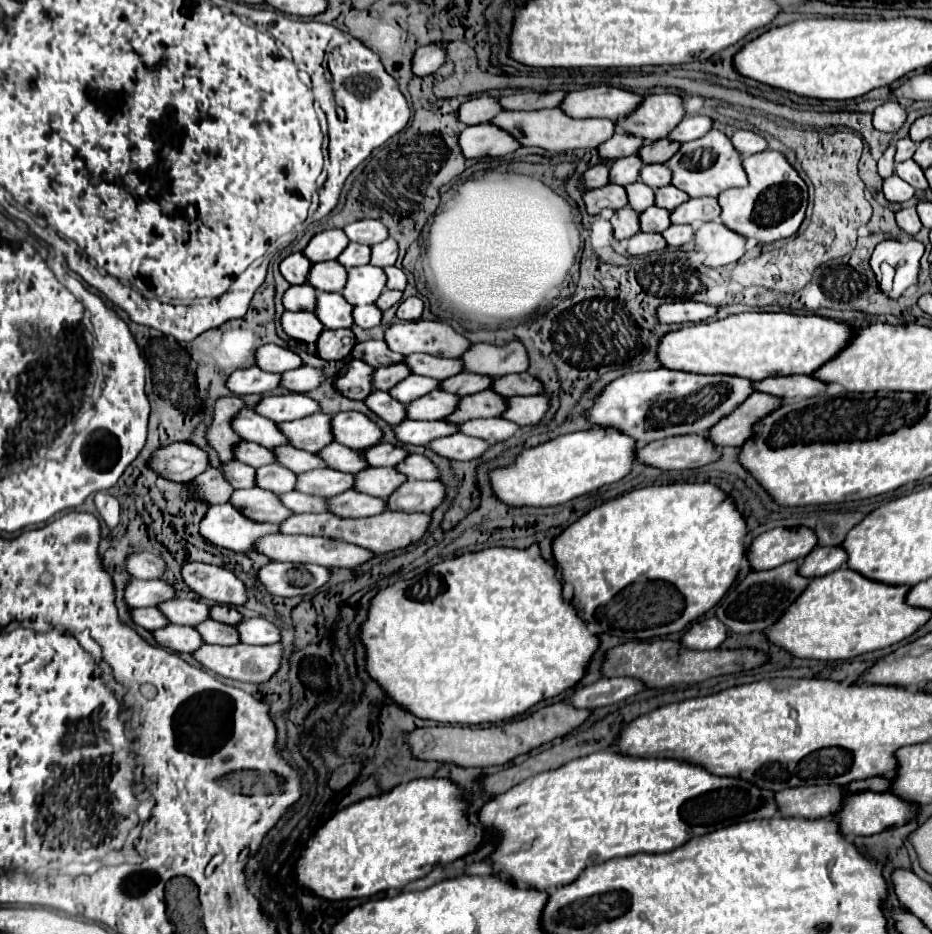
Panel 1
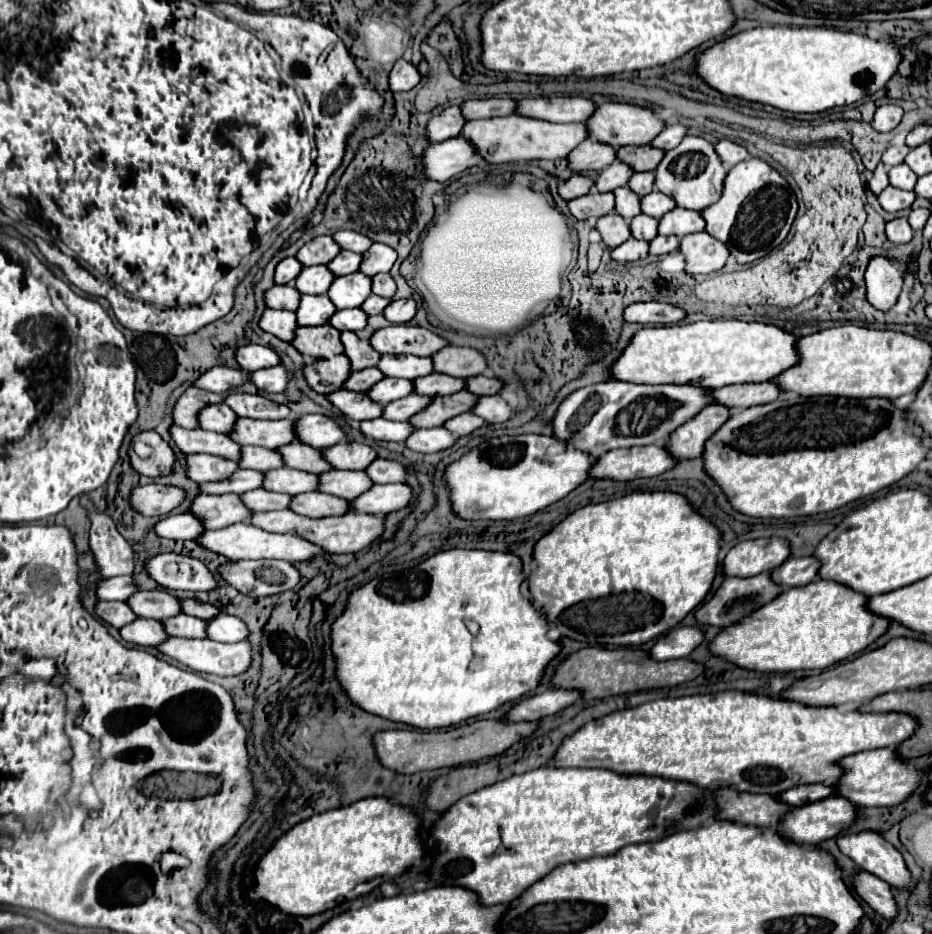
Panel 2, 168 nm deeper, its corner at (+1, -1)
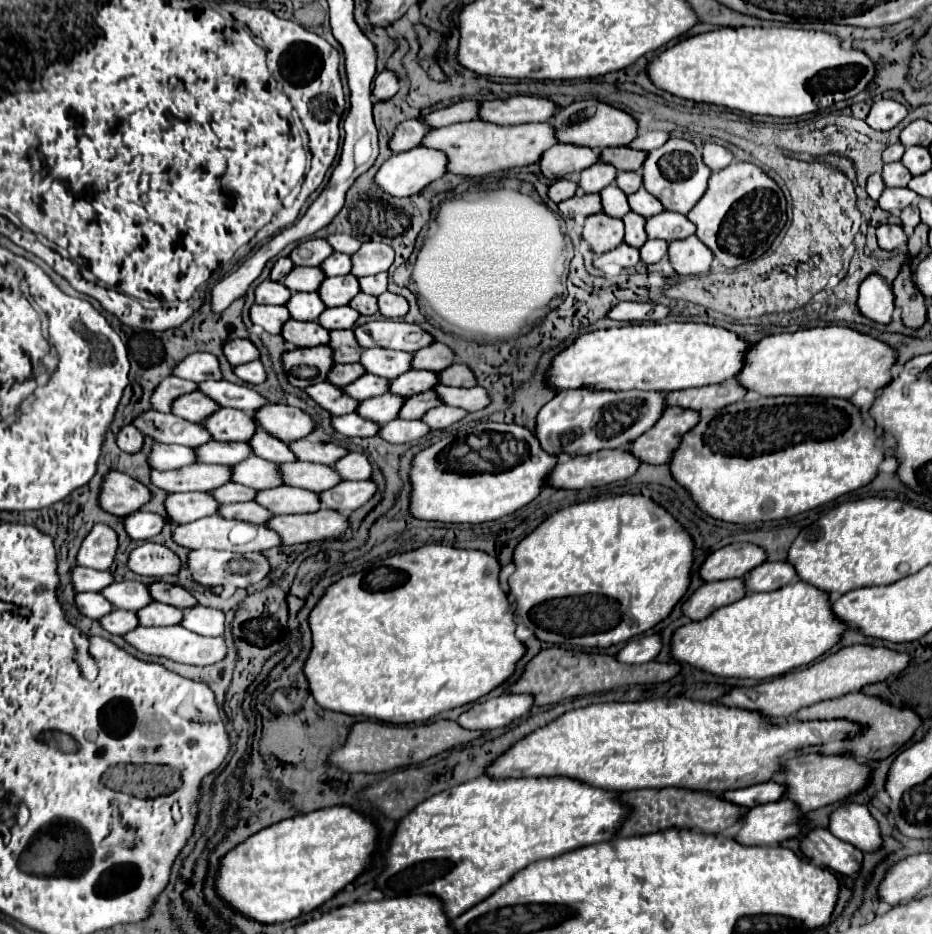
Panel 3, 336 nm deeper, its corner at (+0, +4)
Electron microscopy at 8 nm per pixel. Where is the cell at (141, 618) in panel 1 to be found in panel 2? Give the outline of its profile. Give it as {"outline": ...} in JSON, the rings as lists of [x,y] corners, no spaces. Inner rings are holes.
{"outline":[[[98,601],[94,611],[104,623],[118,627],[118,629],[136,619],[136,615],[130,611],[130,607],[124,601],[112,601],[112,603],[110,601]]]}

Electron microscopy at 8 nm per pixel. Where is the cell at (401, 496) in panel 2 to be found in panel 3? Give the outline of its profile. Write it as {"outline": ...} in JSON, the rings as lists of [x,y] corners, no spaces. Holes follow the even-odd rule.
{"outline":[[[365,480],[365,482],[343,482],[337,484],[335,488],[327,490],[321,494],[323,506],[343,512],[343,514],[351,514],[353,510],[365,506],[377,492],[377,484],[373,480]]]}

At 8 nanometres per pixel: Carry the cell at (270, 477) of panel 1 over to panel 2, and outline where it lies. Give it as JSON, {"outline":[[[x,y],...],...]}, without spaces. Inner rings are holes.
{"outline":[[[236,469],[234,477],[228,477],[226,481],[198,485],[198,489],[200,489],[200,493],[206,493],[206,495],[222,495],[222,493],[238,493],[240,495],[250,489],[260,489],[262,479],[264,479],[264,473],[260,473],[260,471]]]}

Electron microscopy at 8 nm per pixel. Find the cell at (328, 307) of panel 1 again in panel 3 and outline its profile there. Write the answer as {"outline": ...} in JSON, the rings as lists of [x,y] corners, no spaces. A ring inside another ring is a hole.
{"outline":[[[293,292],[287,308],[295,320],[317,320],[325,310],[325,304],[319,292]]]}

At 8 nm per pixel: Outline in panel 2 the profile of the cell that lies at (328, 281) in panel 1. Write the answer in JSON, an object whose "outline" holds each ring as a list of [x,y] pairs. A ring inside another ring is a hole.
{"outline":[[[326,265],[318,267],[302,267],[300,275],[296,277],[296,289],[308,295],[324,295],[332,285],[334,275],[326,269]]]}

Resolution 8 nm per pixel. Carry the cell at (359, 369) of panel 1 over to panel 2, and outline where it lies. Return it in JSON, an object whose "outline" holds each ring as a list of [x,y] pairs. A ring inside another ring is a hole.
{"outline":[[[338,355],[332,359],[318,359],[306,363],[302,373],[316,393],[328,395],[334,389],[342,389],[346,377],[350,375],[350,361],[346,355]]]}

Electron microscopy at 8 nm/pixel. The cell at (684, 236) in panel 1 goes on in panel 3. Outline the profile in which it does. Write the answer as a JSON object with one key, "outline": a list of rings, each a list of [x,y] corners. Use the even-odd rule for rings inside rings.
{"outline":[[[647,240],[643,246],[641,246],[641,260],[647,262],[647,264],[653,264],[653,262],[659,262],[665,254],[667,254],[667,242],[665,240]]]}

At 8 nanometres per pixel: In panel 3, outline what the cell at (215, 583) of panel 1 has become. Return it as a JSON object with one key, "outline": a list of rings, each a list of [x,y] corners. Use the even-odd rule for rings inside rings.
{"outline":[[[163,544],[139,546],[129,554],[129,568],[141,576],[175,576],[181,570],[181,558]]]}

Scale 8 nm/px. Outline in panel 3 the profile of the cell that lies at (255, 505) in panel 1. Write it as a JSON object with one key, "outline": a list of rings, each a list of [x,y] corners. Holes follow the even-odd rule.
{"outline":[[[185,492],[171,494],[165,502],[167,516],[175,524],[189,524],[199,518],[219,514],[219,502],[209,492]]]}

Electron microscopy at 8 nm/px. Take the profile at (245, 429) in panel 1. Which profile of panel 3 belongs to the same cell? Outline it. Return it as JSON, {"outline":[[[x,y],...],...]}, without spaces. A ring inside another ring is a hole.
{"outline":[[[191,392],[187,396],[181,396],[173,404],[173,414],[177,414],[183,420],[197,422],[197,424],[207,420],[207,416],[215,414],[217,410],[219,410],[219,404],[211,400],[209,396],[205,396],[203,392]]]}

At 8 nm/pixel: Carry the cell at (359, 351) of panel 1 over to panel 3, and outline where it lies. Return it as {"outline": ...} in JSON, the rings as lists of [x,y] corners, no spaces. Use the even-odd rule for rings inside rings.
{"outline":[[[335,330],[331,332],[331,344],[333,348],[333,360],[347,364],[347,362],[359,362],[363,348],[359,346],[353,330]]]}

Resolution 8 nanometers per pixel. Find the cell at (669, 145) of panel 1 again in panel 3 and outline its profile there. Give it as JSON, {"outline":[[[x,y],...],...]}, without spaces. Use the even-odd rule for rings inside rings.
{"outline":[[[617,146],[617,148],[605,148],[601,152],[601,160],[613,164],[617,170],[641,170],[643,162],[647,158],[647,152],[633,150],[629,146]]]}

